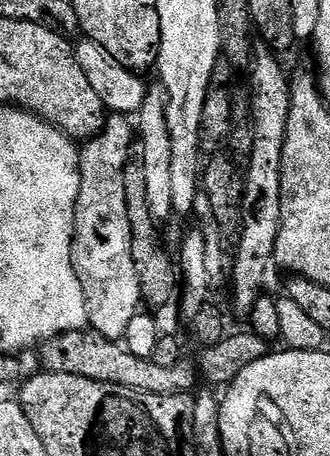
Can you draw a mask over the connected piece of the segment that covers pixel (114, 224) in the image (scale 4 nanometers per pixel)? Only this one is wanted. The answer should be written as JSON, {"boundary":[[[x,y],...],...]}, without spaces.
{"boundary":[[[112,113],[105,118],[104,128],[79,148],[80,188],[76,202],[72,264],[86,297],[91,330],[117,341],[123,340],[130,321],[134,321],[142,307],[132,252],[134,228],[127,216],[126,181],[123,180],[133,146],[133,120],[129,116]]]}

